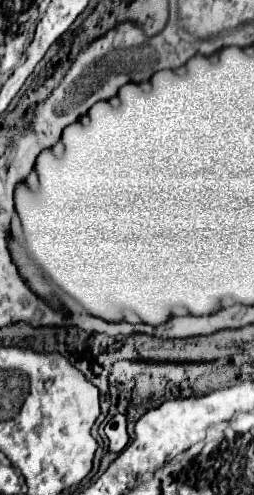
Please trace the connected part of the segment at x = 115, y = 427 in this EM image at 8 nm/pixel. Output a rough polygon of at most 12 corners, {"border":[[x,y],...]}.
{"border":[[114,415],[106,425],[110,451],[120,453],[128,443],[126,417]]}

